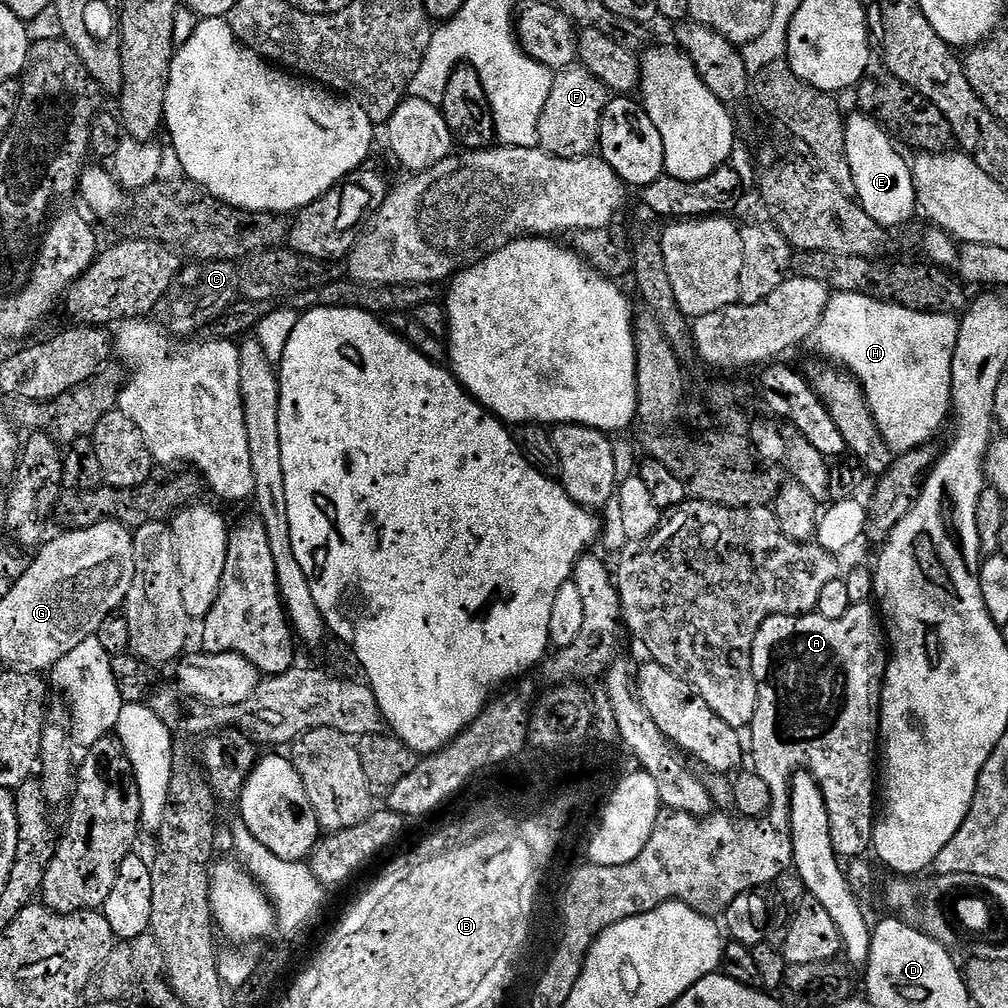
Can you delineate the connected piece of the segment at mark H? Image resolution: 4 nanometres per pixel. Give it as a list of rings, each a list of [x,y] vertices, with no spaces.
[[[840,292],[831,297],[814,342],[834,359],[831,361],[846,367],[859,380],[883,440],[899,454],[925,447],[951,415],[953,360],[959,333],[960,323],[956,316],[907,310],[891,301],[872,300],[857,292]]]

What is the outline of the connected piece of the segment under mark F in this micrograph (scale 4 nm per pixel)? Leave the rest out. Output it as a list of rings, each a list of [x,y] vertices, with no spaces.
[[[573,66],[555,73],[550,98],[546,98],[546,106],[538,122],[539,147],[562,159],[578,159],[589,155],[600,143],[600,123],[609,99],[607,86],[598,82],[598,78],[594,78],[594,74],[582,66]]]

